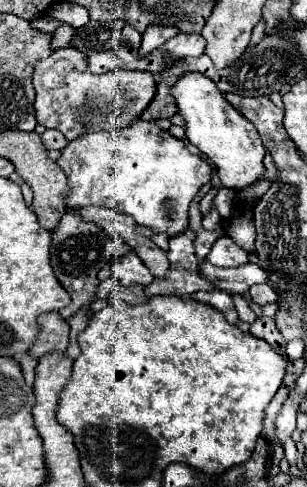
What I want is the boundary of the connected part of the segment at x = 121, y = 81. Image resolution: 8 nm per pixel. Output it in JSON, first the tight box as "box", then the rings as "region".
{"box":[32,46,156,140],"region":[[[72,46],[54,50],[48,58],[40,60],[34,68],[32,76],[34,88],[36,88],[36,118],[46,128],[60,130],[68,140],[76,140],[82,134],[96,132],[108,126],[108,130],[122,130],[124,126],[130,126],[134,118],[138,120],[140,114],[146,110],[146,106],[152,102],[156,94],[156,78],[150,72],[134,72],[134,70],[114,70],[106,74],[92,74],[88,70],[86,54],[80,50],[74,50]]]}

